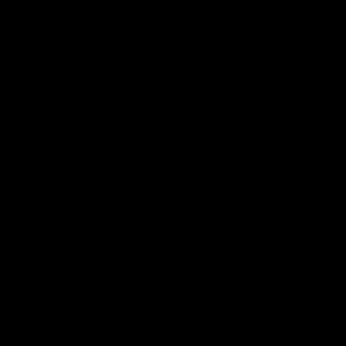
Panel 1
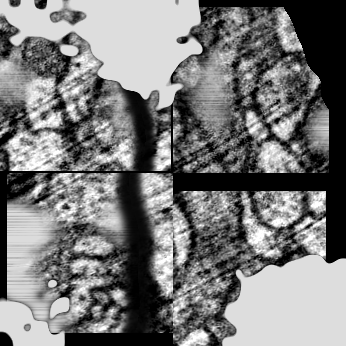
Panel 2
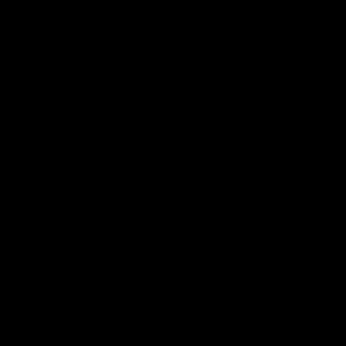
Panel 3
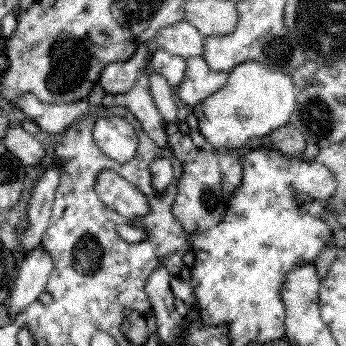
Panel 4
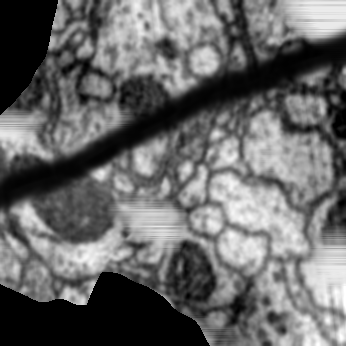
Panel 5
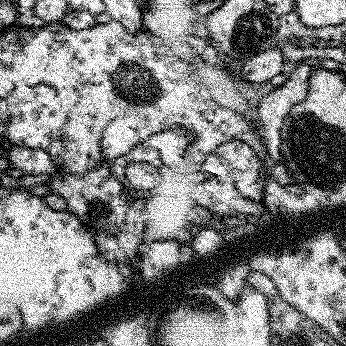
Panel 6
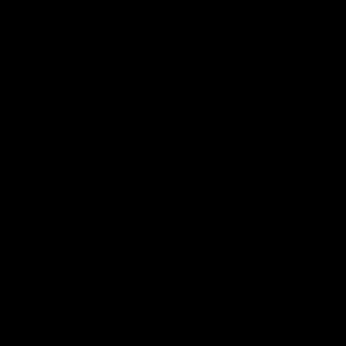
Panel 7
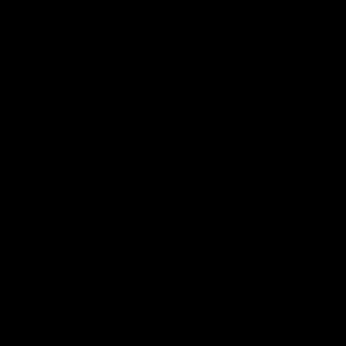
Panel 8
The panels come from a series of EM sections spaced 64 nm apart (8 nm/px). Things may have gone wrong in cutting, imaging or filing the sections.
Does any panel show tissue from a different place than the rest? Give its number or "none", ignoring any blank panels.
2

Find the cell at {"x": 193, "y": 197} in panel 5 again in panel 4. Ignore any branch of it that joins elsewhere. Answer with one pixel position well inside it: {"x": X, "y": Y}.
{"x": 173, "y": 66}

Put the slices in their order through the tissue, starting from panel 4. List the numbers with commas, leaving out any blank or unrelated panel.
4, 6, 5

